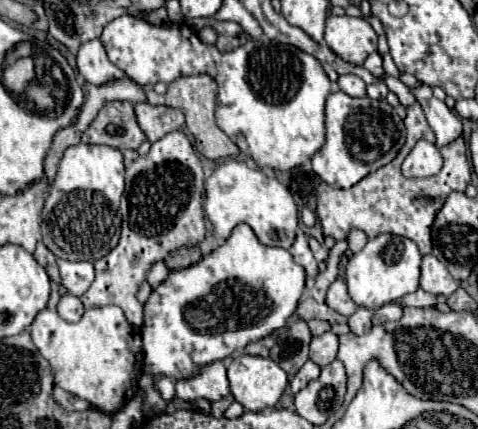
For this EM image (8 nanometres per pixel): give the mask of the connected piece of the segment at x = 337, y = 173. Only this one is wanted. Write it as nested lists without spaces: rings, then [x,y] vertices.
[[[341,90],[327,96],[325,128],[327,140],[313,156],[313,172],[337,188],[351,188],[371,172],[389,164],[405,144],[405,126],[393,106],[385,100],[351,98]]]

